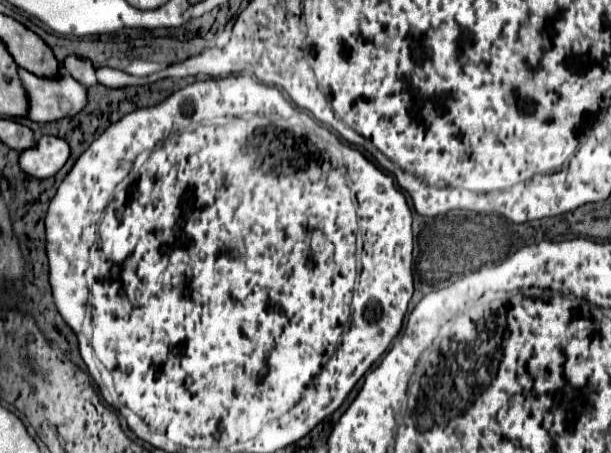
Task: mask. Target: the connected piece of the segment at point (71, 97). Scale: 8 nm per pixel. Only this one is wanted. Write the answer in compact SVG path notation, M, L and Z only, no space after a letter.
M20 68L20 78L28 92L28 118L32 122L54 122L66 116L76 116L88 104L86 86L76 82L66 70L60 72L58 80L48 80Z

